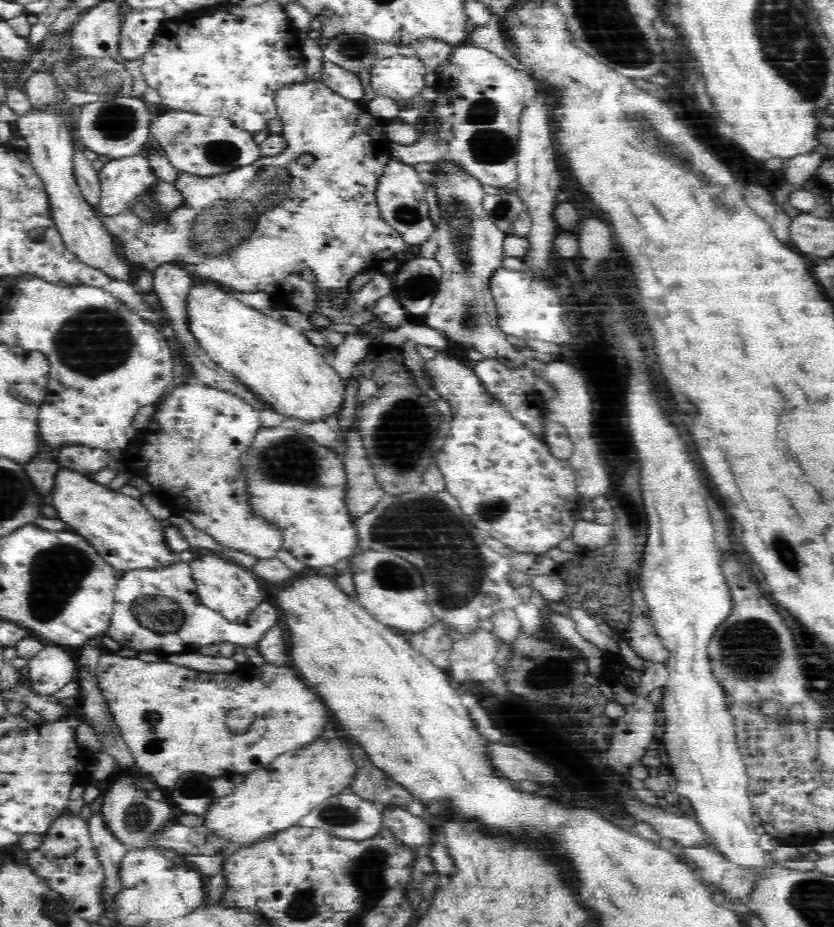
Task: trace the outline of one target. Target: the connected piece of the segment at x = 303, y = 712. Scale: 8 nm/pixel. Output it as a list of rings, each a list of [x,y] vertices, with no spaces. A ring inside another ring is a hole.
[[[106,650],[99,656],[99,660],[96,662],[96,667],[93,669],[93,674],[97,680],[96,686],[100,689],[100,694],[104,697],[106,705],[108,705],[112,718],[116,723],[116,726],[120,729],[122,738],[126,741],[126,744],[130,747],[131,753],[134,754],[137,768],[145,776],[151,775],[159,786],[171,787],[174,786],[182,776],[197,772],[200,775],[212,776],[212,778],[234,778],[234,776],[247,775],[249,772],[260,768],[269,762],[272,762],[278,754],[292,750],[292,748],[298,748],[306,742],[312,742],[316,740],[322,730],[324,730],[324,724],[328,720],[328,708],[324,706],[324,702],[304,684],[301,676],[297,670],[292,670],[290,666],[278,666],[272,663],[262,663],[253,665],[248,663],[246,659],[242,658],[240,663],[230,670],[230,672],[204,672],[198,671],[194,668],[188,668],[180,666],[166,660],[160,660],[158,662],[145,662],[138,657],[124,657],[117,654],[114,651]],[[236,709],[248,709],[251,713],[254,713],[254,720],[250,724],[248,730],[244,732],[234,732],[227,724],[226,719],[228,713],[231,710]]]

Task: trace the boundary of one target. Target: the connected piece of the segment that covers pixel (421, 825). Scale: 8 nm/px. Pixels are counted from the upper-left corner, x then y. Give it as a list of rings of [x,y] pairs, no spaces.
[[[386,808],[383,814],[383,826],[388,829],[400,846],[417,852],[418,848],[430,845],[432,832],[426,822],[414,818],[406,809]]]

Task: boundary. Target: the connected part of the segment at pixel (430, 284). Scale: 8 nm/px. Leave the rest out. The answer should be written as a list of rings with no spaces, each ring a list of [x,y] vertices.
[[[417,256],[416,258],[406,261],[394,275],[393,292],[400,299],[404,308],[409,312],[411,317],[424,316],[425,312],[430,308],[434,295],[437,293],[443,268],[440,262],[435,258],[424,258]]]

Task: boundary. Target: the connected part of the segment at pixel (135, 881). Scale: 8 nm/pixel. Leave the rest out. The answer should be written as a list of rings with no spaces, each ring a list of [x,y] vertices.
[[[130,848],[121,866],[123,888],[140,885],[145,878],[155,876],[158,872],[170,868],[172,864],[174,864],[174,859],[164,856],[158,848]]]

